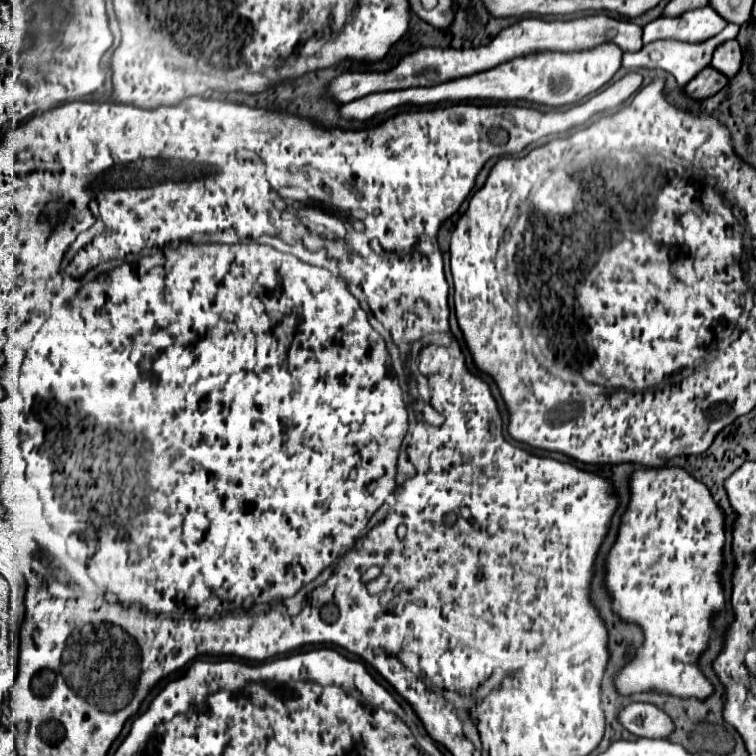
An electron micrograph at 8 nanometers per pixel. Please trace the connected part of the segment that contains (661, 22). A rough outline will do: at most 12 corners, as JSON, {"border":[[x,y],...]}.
{"border":[[710,6],[644,26],[642,42],[704,42],[728,22]]}

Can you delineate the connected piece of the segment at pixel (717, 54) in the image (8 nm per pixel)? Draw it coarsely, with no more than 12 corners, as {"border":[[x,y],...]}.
{"border":[[736,40],[714,50],[710,66],[732,78],[740,70],[742,52]]}

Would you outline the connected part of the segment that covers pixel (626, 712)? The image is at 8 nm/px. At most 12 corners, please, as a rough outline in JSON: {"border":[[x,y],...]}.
{"border":[[632,702],[618,722],[642,738],[666,738],[674,724],[652,704]]}

